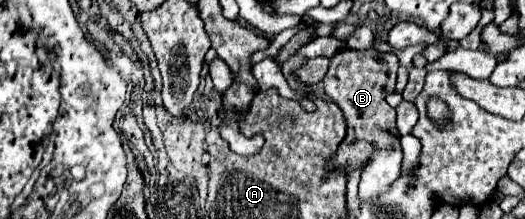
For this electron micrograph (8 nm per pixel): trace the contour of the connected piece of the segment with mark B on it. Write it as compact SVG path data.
M341 49L331 57L329 71L323 79L327 97L337 103L347 121L347 137L339 145L333 161L329 165L341 167L347 175L353 167L365 165L373 149L391 149L399 145L399 131L395 127L395 109L387 105L385 97L395 91L399 59L393 53L379 53L375 49L355 51Z

